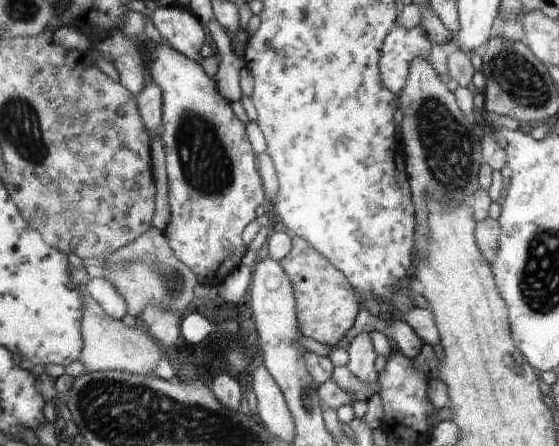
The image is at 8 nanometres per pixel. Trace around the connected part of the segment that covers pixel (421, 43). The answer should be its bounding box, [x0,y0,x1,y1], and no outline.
[379,26,433,97]

